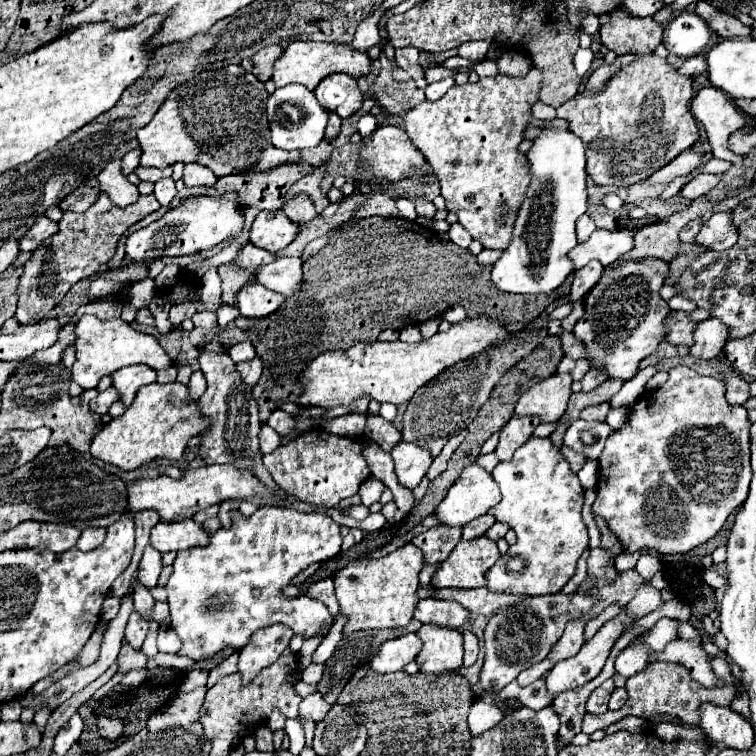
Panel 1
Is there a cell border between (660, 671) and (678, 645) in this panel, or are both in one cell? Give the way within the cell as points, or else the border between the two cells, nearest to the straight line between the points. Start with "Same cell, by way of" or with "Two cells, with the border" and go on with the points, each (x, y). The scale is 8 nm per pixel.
Two cells, with the border (653, 662), (667, 661), (683, 664), (683, 666), (686, 666), (689, 669), (689, 672), (691, 673), (693, 680), (696, 680), (700, 684)

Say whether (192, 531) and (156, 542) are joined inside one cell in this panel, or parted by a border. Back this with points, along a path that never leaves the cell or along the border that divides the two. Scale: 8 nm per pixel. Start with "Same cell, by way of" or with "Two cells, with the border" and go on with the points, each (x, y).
Same cell, by way of (174, 537)

